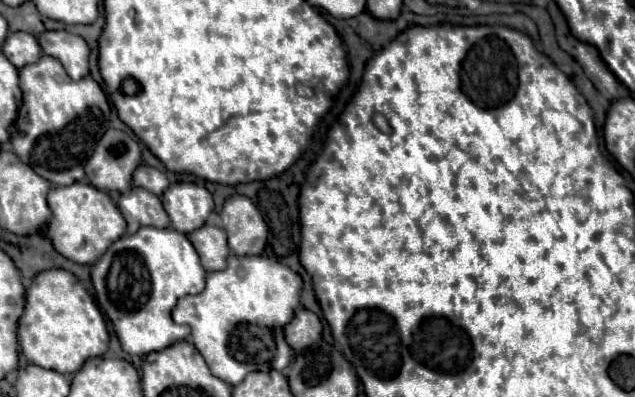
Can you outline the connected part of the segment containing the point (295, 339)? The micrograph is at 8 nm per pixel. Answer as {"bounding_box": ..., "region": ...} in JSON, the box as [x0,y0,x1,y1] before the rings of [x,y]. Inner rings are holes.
{"bounding_box":[286,307,322,351],"region":[[[298,307],[292,323],[286,327],[288,345],[294,351],[302,351],[310,347],[312,343],[316,343],[320,337],[322,337],[322,323],[318,315],[304,307]]]}

